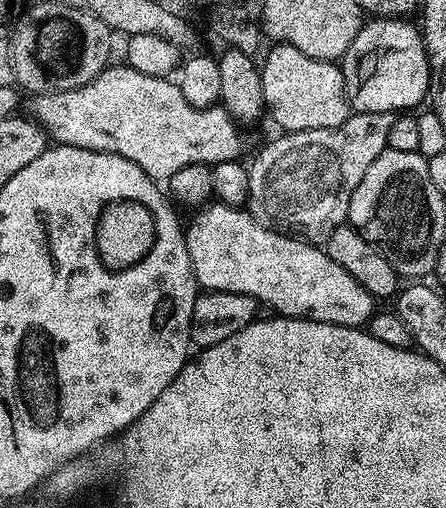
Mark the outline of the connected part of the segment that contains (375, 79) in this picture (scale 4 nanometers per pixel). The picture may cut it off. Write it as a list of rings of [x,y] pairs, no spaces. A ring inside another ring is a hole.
[[[374,17],[363,22],[356,41],[348,45],[345,55],[340,60],[346,95],[350,98],[351,108],[364,113],[406,113],[418,102],[427,98],[430,90],[430,60],[426,54],[426,42],[417,26],[410,24],[406,17]]]

